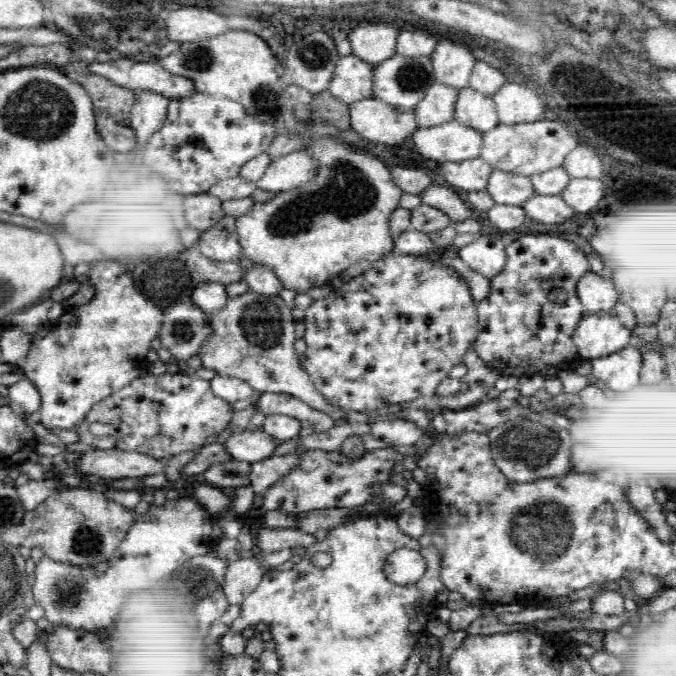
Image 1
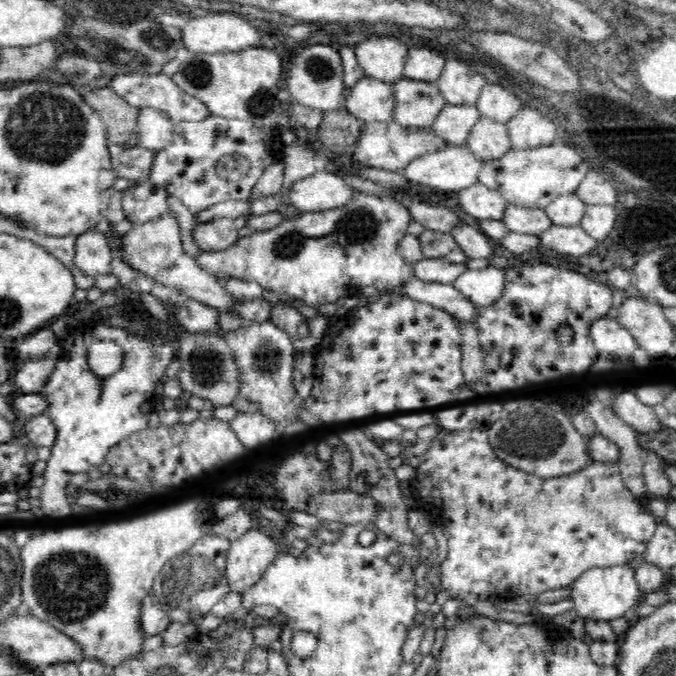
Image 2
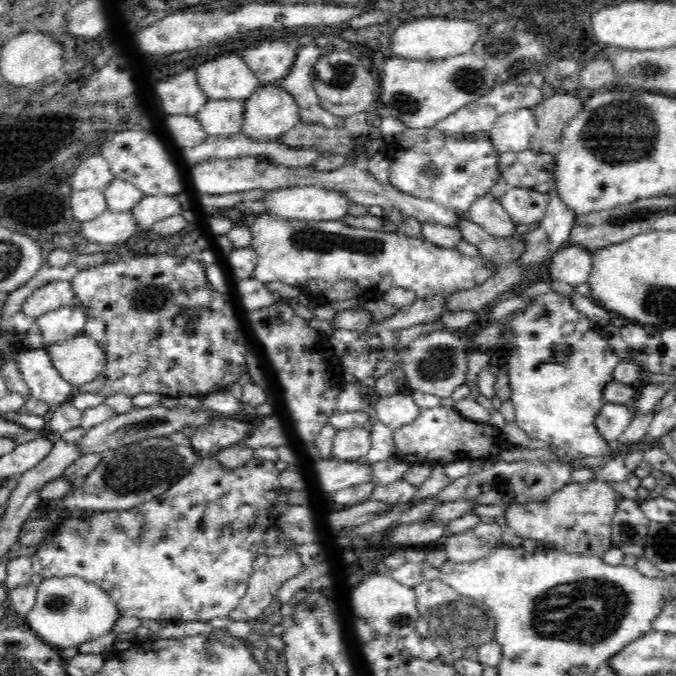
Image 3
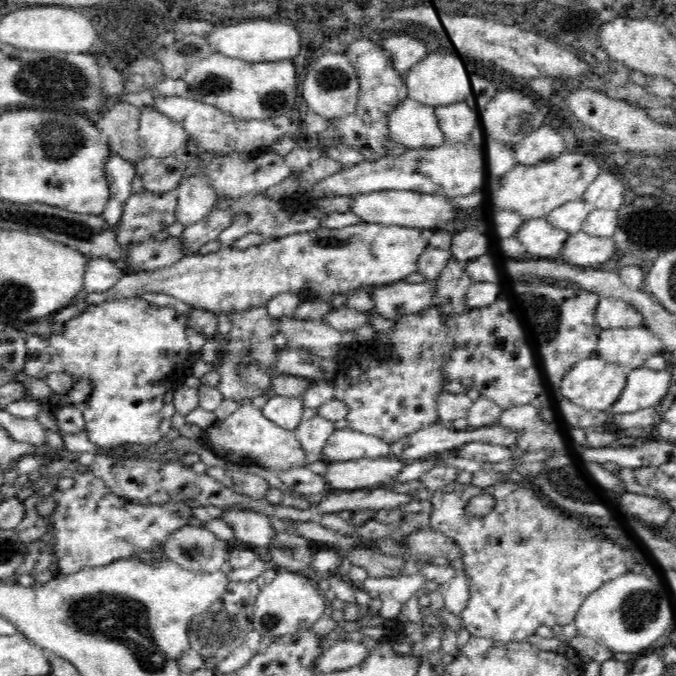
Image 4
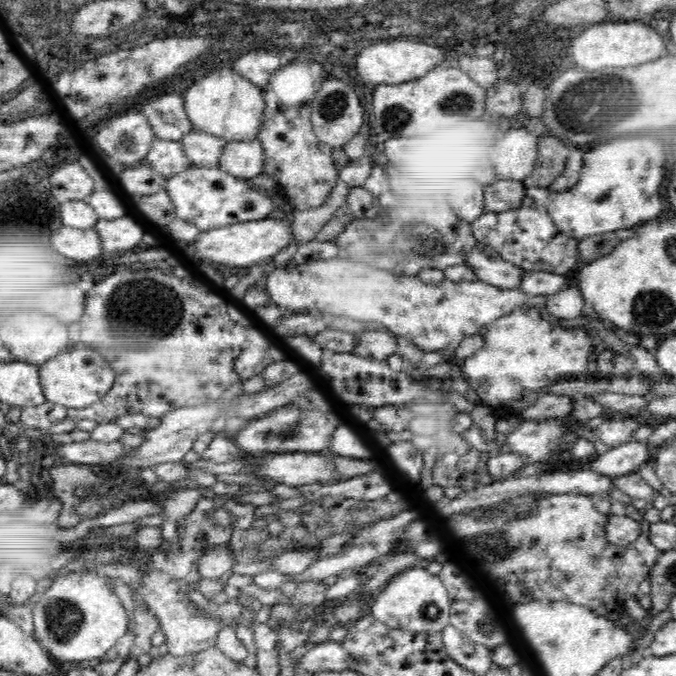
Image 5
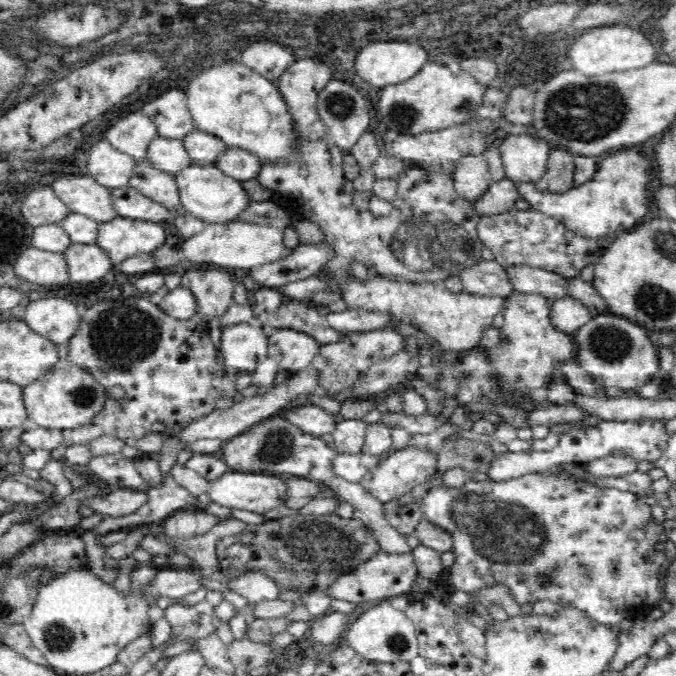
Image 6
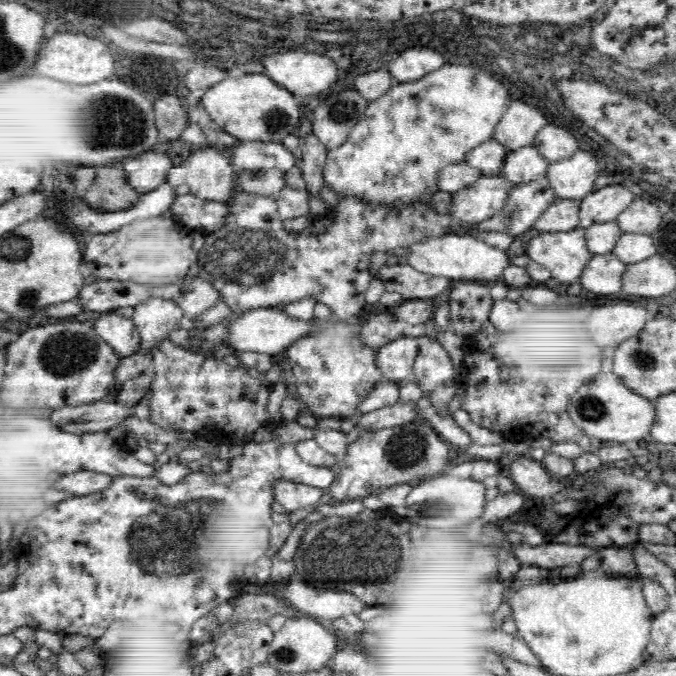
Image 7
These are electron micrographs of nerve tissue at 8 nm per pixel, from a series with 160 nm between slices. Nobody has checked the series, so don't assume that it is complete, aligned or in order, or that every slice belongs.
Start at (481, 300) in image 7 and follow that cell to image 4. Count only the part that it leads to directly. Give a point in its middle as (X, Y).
(470, 244)

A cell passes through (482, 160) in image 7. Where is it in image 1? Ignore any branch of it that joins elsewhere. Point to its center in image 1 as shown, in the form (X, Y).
(403, 83)

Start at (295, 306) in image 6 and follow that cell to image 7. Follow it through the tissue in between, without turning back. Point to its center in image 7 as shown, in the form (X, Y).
(381, 329)

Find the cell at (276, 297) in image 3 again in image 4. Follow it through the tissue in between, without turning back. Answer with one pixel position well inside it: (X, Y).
(396, 300)

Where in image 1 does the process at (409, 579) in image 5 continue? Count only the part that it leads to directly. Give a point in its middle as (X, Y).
(243, 576)

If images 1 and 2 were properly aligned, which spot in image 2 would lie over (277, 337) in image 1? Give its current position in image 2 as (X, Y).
(282, 359)

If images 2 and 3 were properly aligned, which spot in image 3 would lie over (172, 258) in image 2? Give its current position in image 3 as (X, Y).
(493, 249)

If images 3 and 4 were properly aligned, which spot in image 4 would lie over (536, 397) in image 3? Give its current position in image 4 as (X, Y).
(133, 391)

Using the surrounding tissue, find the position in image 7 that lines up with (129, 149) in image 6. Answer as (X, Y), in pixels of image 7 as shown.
(546, 149)

